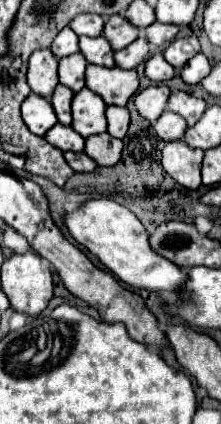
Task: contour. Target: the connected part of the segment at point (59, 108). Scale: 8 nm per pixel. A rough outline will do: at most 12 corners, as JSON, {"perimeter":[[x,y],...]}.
{"perimeter":[[58,85],[52,107],[58,123],[70,125],[70,103],[74,93]]}

